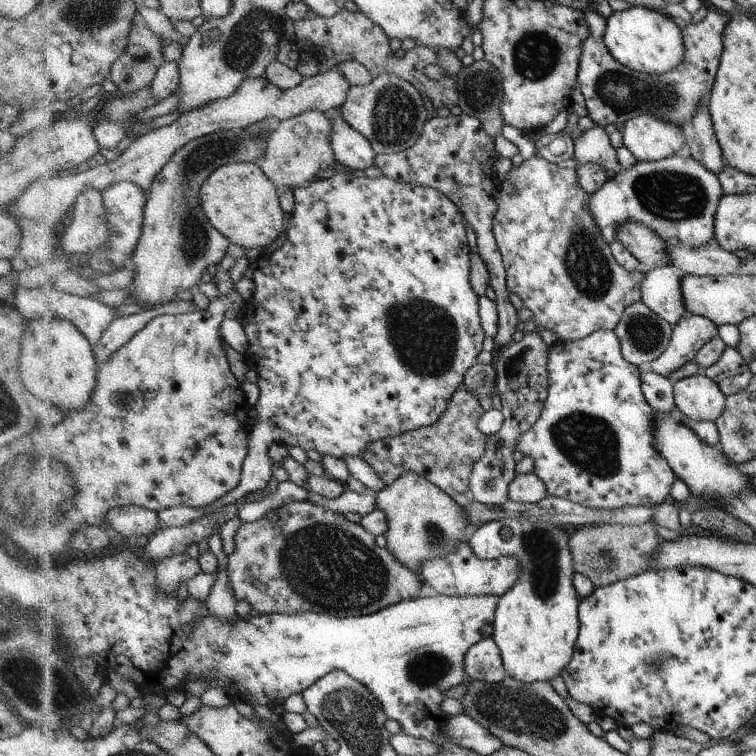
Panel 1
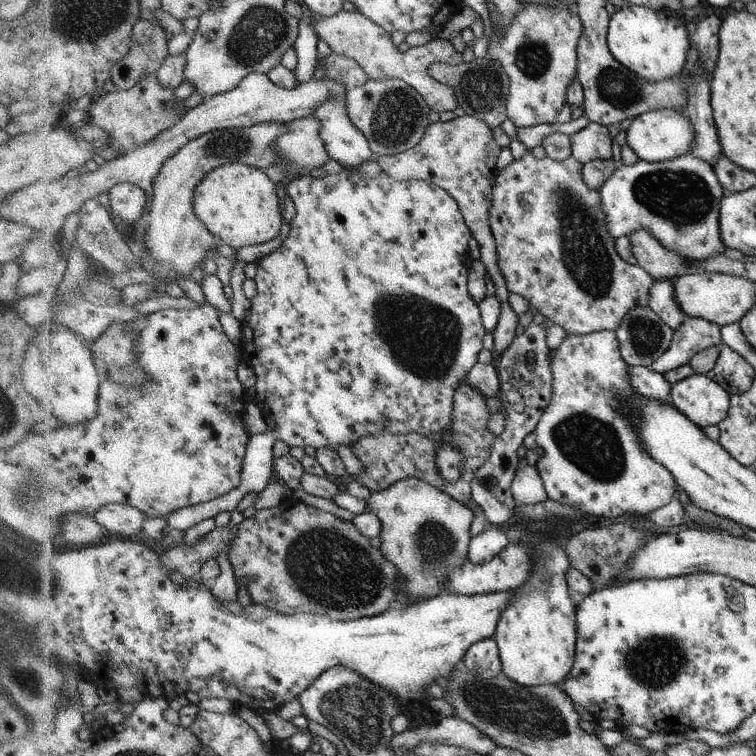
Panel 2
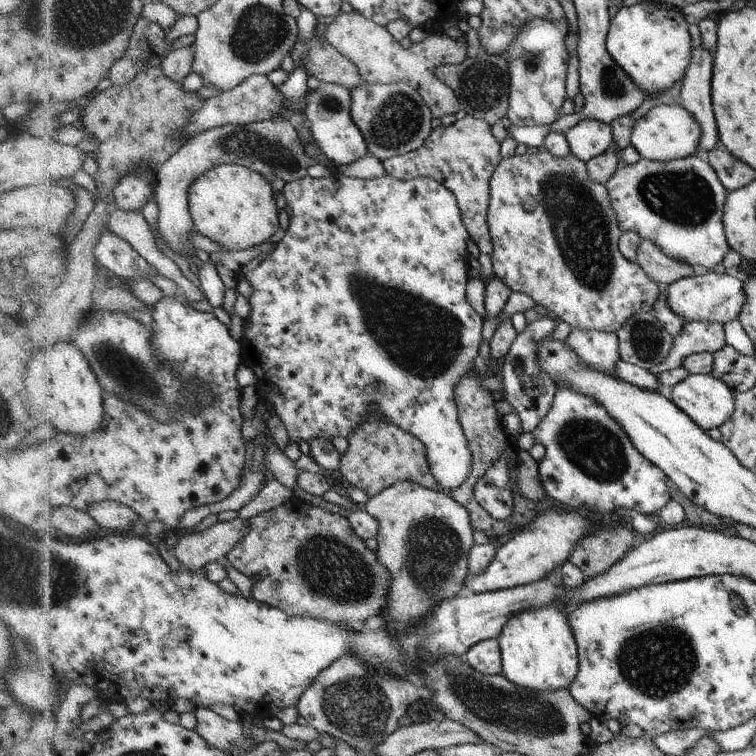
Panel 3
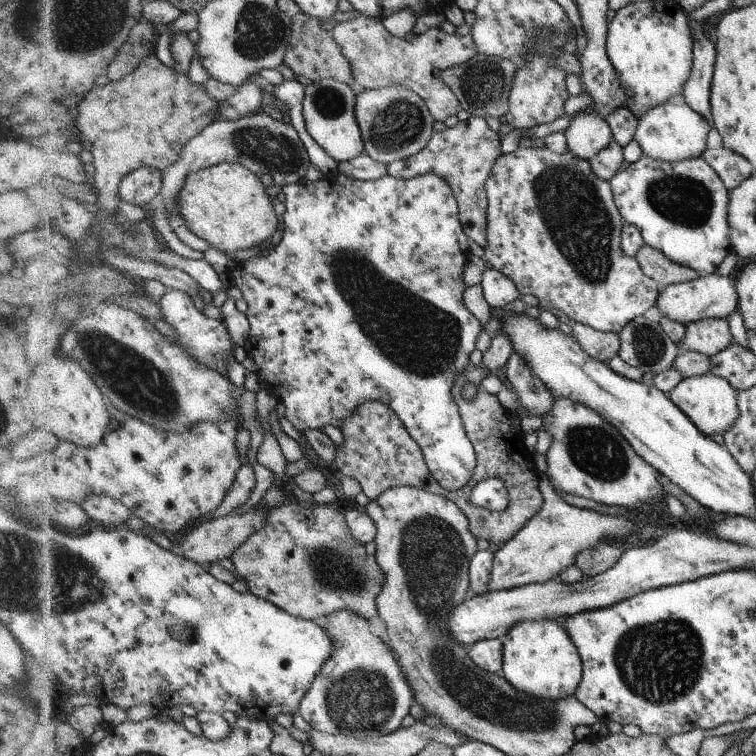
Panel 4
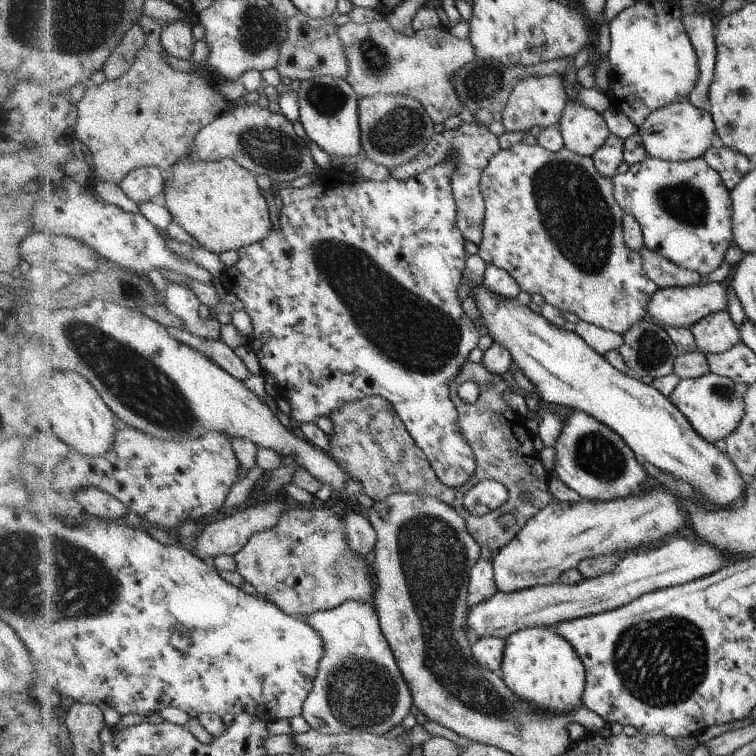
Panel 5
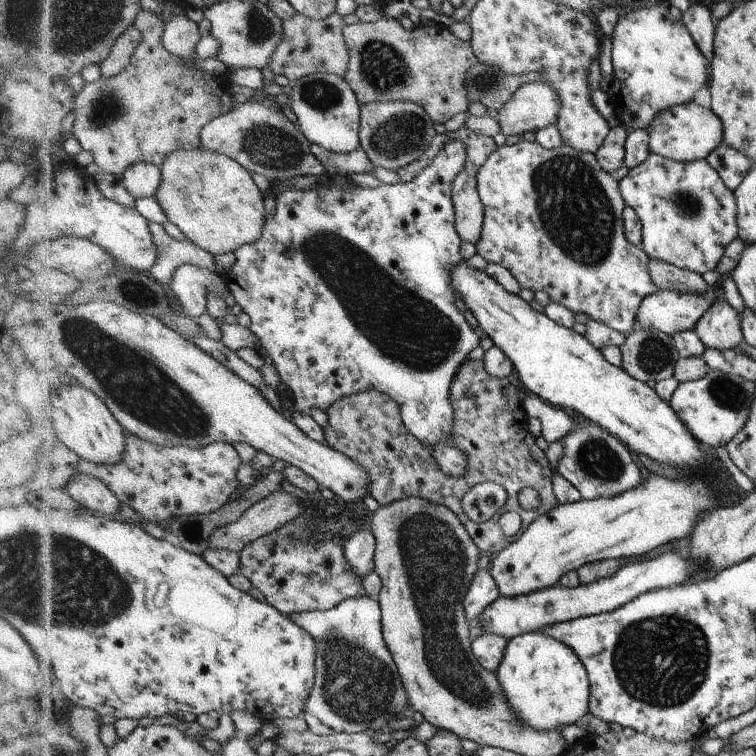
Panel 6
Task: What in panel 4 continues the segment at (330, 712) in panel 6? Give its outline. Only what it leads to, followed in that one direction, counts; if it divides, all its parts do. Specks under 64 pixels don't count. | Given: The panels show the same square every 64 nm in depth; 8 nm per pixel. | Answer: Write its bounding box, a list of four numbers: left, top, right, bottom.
[299,609,416,737]

